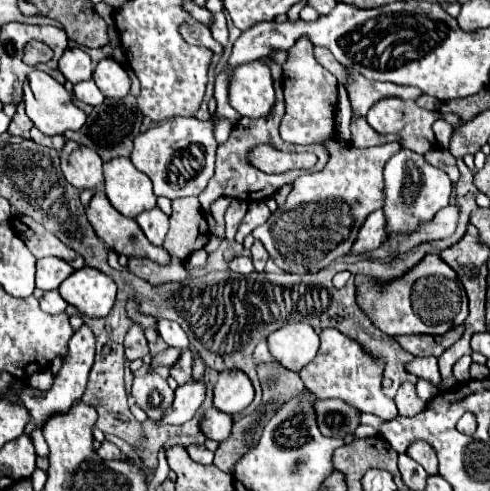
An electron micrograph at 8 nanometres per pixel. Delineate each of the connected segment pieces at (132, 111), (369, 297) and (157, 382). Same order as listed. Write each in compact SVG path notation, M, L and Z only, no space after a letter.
M127 95L123 99L105 99L101 107L95 107L91 111L85 125L79 131L67 131L65 139L95 149L103 161L109 161L109 159L121 157L121 155L129 157L133 151L133 139L139 135L141 121L143 121L143 115L141 115L141 111L137 111L135 97Z
M427 255L405 277L387 285L377 285L367 277L357 277L359 305L373 319L373 323L389 335L441 335L461 325L467 319L467 295L457 281L455 271L439 259L439 255Z
M149 371L133 379L131 397L147 413L149 419L161 421L161 415L165 415L165 411L173 403L173 389L161 375Z

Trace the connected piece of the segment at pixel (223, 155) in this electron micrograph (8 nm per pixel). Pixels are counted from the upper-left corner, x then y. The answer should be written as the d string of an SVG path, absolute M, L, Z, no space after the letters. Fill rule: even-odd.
M279 83L275 85L275 91L277 91L277 105L275 105L275 109L273 109L273 113L271 113L269 119L255 119L255 121L253 121L253 119L241 119L241 121L233 127L233 131L231 131L227 143L219 145L219 149L217 149L217 161L215 161L215 175L209 179L209 185L205 187L205 191L199 195L199 203L201 203L201 207L203 207L205 211L207 211L209 205L211 205L217 197L221 197L221 195L235 197L235 199L243 199L243 201L261 201L261 199L267 199L267 197L275 195L283 185L293 183L295 177L299 177L303 172L309 172L304 170L292 170L280 174L267 174L257 171L257 167L253 167L253 165L249 163L249 153L257 147L257 137L267 137L265 143L271 143L271 145L275 145L275 147L281 149L281 151L297 151L297 153L309 151L309 153L315 153L315 155L317 155L317 165L311 169L312 172L321 171L321 169L325 167L329 155L327 155L327 151L325 151L321 145L297 145L297 147L295 147L295 145L283 143L283 139L279 137L277 127L279 127L281 107L283 107L283 91L281 91L281 85L279 85Z

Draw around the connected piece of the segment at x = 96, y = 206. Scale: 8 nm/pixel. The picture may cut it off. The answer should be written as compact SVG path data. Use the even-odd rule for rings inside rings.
M101 189L95 191L91 203L87 205L87 219L95 233L105 241L107 249L127 257L145 255L155 263L169 263L169 251L163 247L153 247L153 243L145 239L137 221L117 213Z

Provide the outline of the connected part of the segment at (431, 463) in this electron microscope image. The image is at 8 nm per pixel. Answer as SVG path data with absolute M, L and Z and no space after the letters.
M415 441L409 449L407 455L411 459L415 459L429 475L437 475L437 455L433 451L433 447L429 447L429 443L425 441Z

